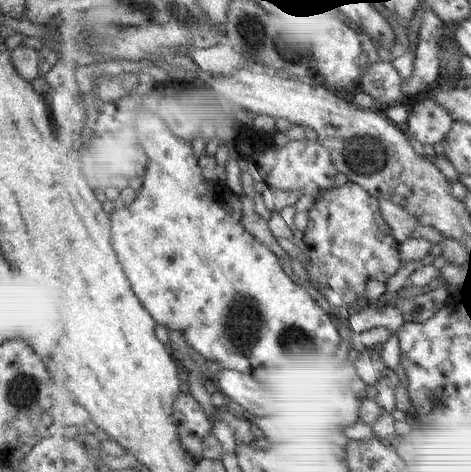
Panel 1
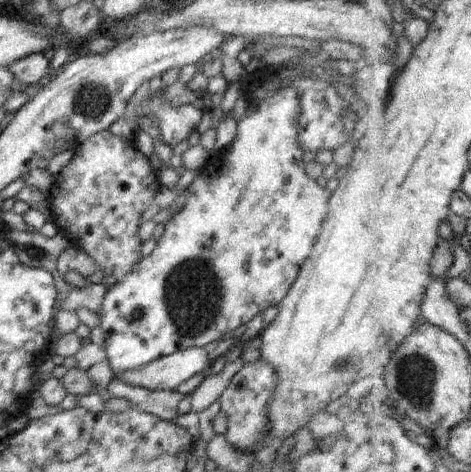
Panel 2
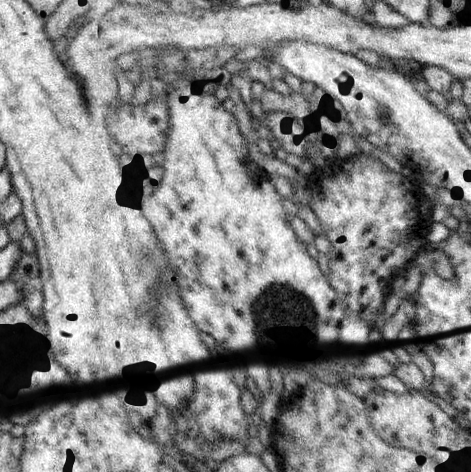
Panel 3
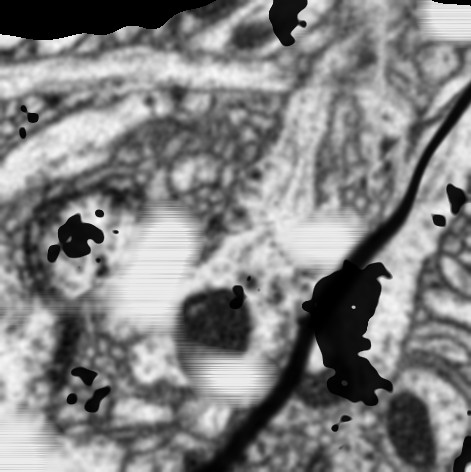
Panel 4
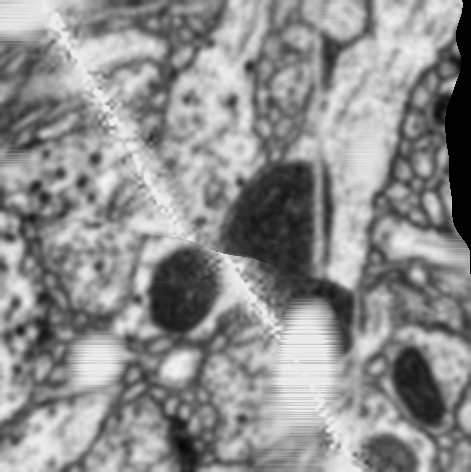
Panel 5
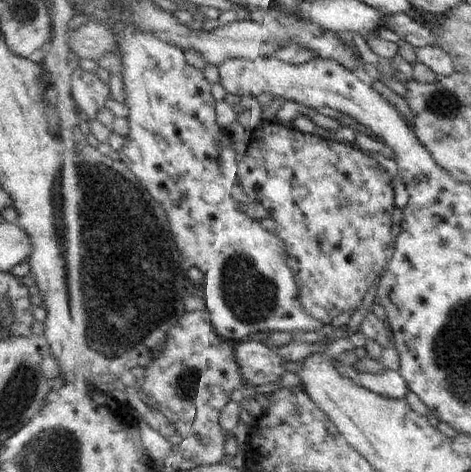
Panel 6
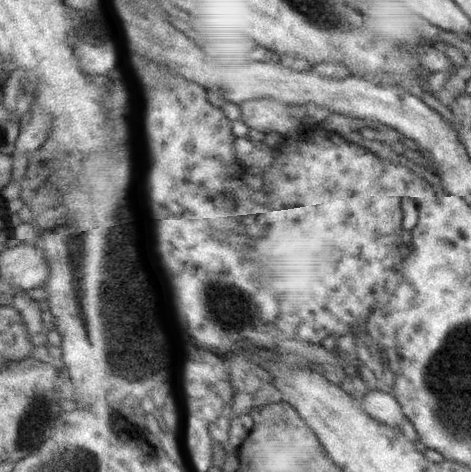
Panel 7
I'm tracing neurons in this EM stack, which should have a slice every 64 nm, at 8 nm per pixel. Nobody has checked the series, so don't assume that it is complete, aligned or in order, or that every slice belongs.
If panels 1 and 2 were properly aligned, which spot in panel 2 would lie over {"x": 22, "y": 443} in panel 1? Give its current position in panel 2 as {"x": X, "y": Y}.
{"x": 412, "y": 422}

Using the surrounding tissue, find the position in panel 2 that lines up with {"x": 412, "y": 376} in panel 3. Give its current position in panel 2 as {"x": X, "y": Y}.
{"x": 55, "y": 390}

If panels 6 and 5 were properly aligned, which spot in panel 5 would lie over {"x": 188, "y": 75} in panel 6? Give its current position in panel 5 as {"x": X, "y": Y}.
{"x": 192, "y": 77}

